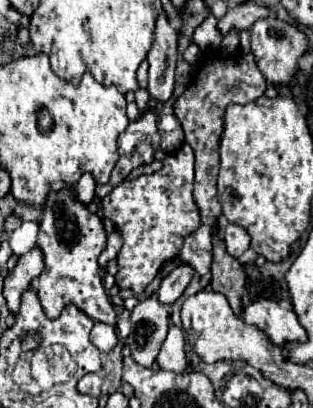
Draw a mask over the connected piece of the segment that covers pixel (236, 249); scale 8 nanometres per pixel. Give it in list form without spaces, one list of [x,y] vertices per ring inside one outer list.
[[[233,223],[225,225],[223,239],[225,239],[225,245],[227,245],[227,253],[233,255],[233,257],[241,257],[241,253],[247,251],[249,243],[251,243],[249,233],[243,227],[233,225]]]

